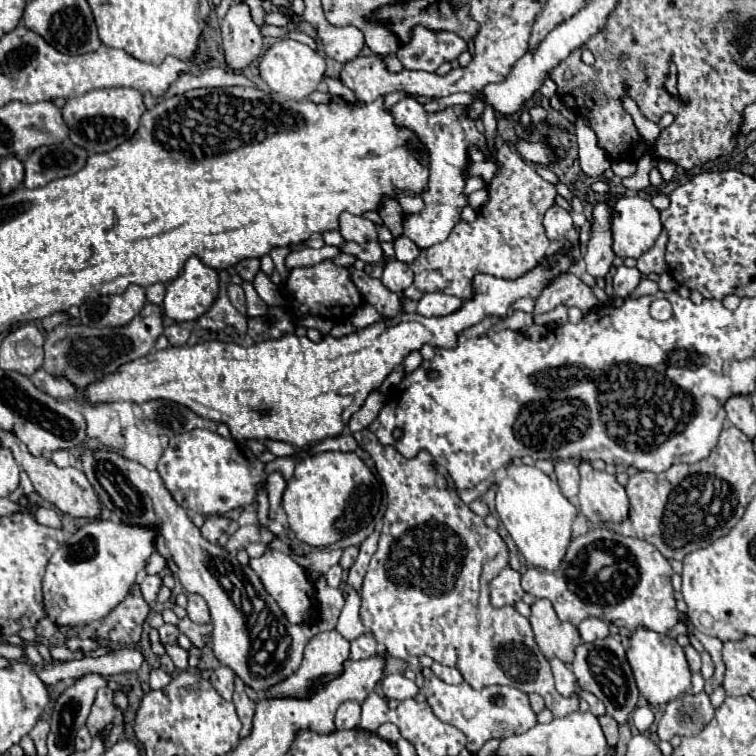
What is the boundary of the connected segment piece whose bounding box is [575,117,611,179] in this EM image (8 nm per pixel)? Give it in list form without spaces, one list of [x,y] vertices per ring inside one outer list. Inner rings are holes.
[[[581,117],[575,123],[575,135],[577,135],[577,145],[579,145],[579,163],[585,175],[597,179],[603,175],[605,169],[611,167],[611,161],[607,153],[597,145],[595,133],[589,129],[587,121]]]

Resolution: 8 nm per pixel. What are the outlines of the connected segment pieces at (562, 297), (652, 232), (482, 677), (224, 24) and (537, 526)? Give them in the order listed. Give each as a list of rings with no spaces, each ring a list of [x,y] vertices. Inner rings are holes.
[[[565,271],[561,275],[557,275],[549,285],[545,285],[545,289],[541,291],[541,295],[535,299],[533,315],[549,313],[557,305],[579,307],[583,313],[589,313],[589,311],[593,311],[593,309],[599,307],[599,301],[595,299],[591,287],[587,287],[573,273]]]
[[[641,195],[621,197],[613,205],[613,251],[619,257],[639,259],[647,249],[653,247],[655,239],[661,233],[659,211],[651,205],[649,199]]]
[[[361,429],[361,431],[353,433],[353,437],[355,437],[357,445],[359,445],[363,451],[367,451],[369,457],[373,459],[375,469],[377,469],[377,473],[379,473],[379,477],[381,477],[385,489],[387,489],[387,511],[385,511],[385,515],[383,515],[383,529],[381,529],[381,537],[379,537],[379,547],[377,547],[375,555],[371,557],[371,563],[369,563],[369,567],[367,567],[367,575],[365,575],[363,585],[361,585],[361,591],[359,591],[359,595],[361,595],[361,611],[359,611],[359,617],[361,617],[363,625],[369,623],[369,629],[371,629],[373,637],[375,637],[379,643],[385,645],[385,651],[387,651],[391,657],[409,659],[409,657],[429,655],[433,661],[437,661],[437,663],[441,663],[441,665],[449,665],[449,667],[459,669],[461,675],[463,675],[463,679],[465,679],[473,689],[483,689],[483,687],[487,687],[487,685],[509,685],[509,687],[517,687],[517,689],[521,689],[521,691],[539,693],[539,695],[545,699],[547,709],[551,709],[555,717],[565,717],[567,713],[577,711],[577,709],[579,709],[579,699],[577,699],[577,695],[573,695],[573,697],[561,697],[561,695],[555,691],[553,675],[551,675],[551,669],[549,669],[549,661],[545,659],[545,655],[541,653],[541,649],[537,647],[537,643],[535,643],[535,639],[533,639],[533,631],[531,631],[529,619],[523,617],[523,615],[519,615],[515,607],[509,607],[509,605],[507,605],[507,607],[501,607],[501,609],[493,607],[493,605],[489,603],[489,591],[487,591],[487,595],[481,595],[481,573],[483,573],[483,565],[485,565],[487,561],[493,561],[493,557],[497,557],[497,573],[509,565],[509,549],[507,549],[505,541],[501,539],[501,535],[499,535],[497,531],[489,529],[489,527],[485,525],[485,521],[483,521],[479,515],[475,515],[475,513],[459,499],[459,495],[455,493],[453,487],[449,487],[445,475],[437,469],[433,457],[429,457],[429,453],[421,451],[421,453],[417,453],[417,457],[413,457],[413,459],[405,459],[405,457],[401,457],[401,453],[397,453],[393,447],[381,445],[381,443],[377,441],[377,437],[375,437],[369,429]]]
[[[235,1],[221,21],[225,65],[233,71],[241,71],[261,55],[263,37],[259,27],[249,15],[249,7]]]
[[[511,463],[497,481],[495,509],[527,563],[545,571],[555,571],[565,557],[571,541],[571,525],[577,517],[577,509],[561,495],[559,485],[537,467]]]

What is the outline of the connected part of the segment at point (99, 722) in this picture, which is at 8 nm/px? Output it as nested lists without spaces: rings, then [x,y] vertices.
[[[103,687],[97,691],[97,699],[95,699],[91,715],[87,719],[87,729],[95,737],[109,723],[115,723],[115,725],[123,723],[123,715],[113,705],[113,691],[109,687]]]

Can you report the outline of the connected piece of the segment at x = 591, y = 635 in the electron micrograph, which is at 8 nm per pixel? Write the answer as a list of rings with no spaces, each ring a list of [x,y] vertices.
[[[587,617],[585,621],[579,623],[577,629],[579,629],[579,635],[583,641],[597,641],[597,639],[605,639],[609,635],[609,625],[597,617]]]

